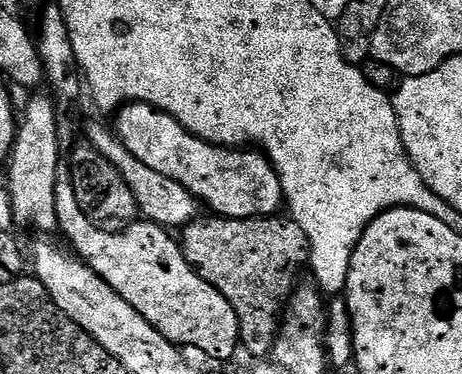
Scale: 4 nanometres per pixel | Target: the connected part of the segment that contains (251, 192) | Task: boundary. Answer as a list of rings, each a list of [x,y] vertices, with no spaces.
[[[131,102],[117,111],[116,133],[123,144],[152,172],[184,184],[207,211],[220,218],[269,218],[283,209],[284,195],[278,173],[265,154],[254,148],[214,146],[188,132],[172,116],[155,106]]]

